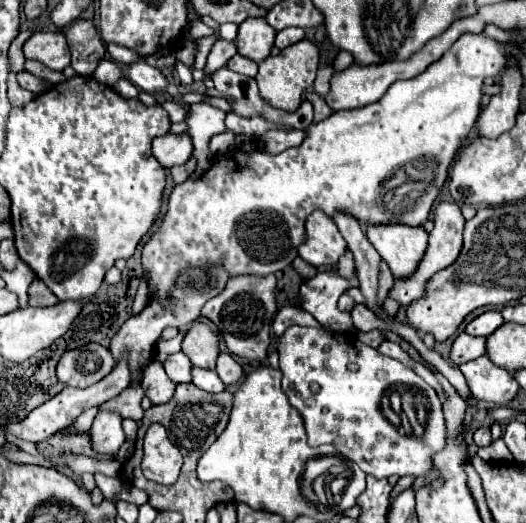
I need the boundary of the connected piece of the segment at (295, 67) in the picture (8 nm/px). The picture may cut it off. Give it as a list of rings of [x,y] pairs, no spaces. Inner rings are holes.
[[[309,40],[297,42],[295,46],[289,46],[287,50],[281,50],[275,58],[265,58],[259,64],[259,72],[255,76],[255,80],[259,84],[261,98],[273,108],[279,108],[279,110],[285,110],[285,112],[295,112],[301,104],[303,90],[313,86],[317,66],[319,66],[319,50]]]

